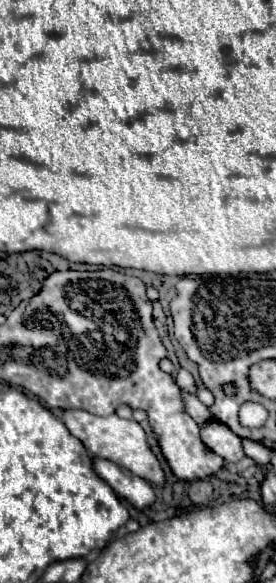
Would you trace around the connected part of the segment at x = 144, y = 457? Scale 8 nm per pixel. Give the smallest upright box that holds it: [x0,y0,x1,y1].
[61,409,165,485]

